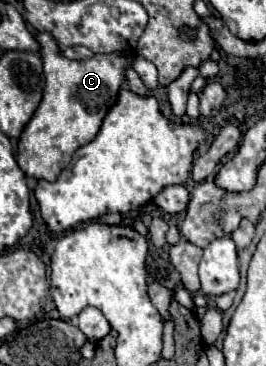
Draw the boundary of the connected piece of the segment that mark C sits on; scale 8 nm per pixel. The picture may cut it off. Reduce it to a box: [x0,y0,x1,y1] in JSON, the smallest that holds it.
[17,32,131,182]

